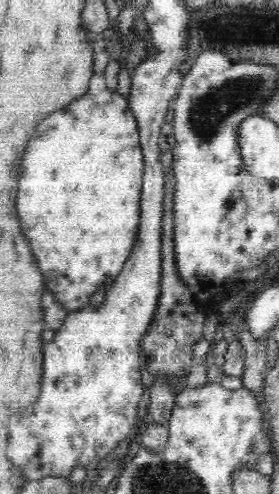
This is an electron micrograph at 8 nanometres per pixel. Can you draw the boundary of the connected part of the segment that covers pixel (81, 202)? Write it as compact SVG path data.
M110 89L103 90L99 94L85 94L67 108L53 112L47 120L43 120L37 126L37 132L33 132L33 138L29 140L29 146L25 150L25 158L21 162L21 176L19 176L19 194L17 194L17 212L19 222L25 238L29 240L29 247L37 258L37 266L43 272L43 281L46 291L54 296L54 301L61 304L67 314L83 310L90 305L90 298L97 291L108 291L122 272L124 264L129 258L129 252L137 238L139 228L139 194L141 194L142 176L144 171L144 156L140 147L138 124L128 100L125 96Z

